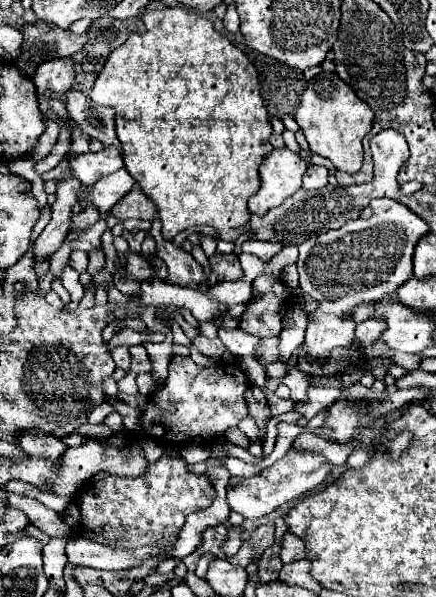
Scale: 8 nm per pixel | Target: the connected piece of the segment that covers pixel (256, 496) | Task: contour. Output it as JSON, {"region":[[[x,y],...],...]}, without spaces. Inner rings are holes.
{"region":[[[289,449],[285,457],[281,457],[271,467],[263,469],[261,475],[249,479],[231,479],[227,485],[227,503],[233,511],[241,513],[247,519],[261,519],[275,511],[279,505],[301,497],[323,485],[331,475],[331,463],[321,457],[319,453],[303,451],[303,449]]]}

